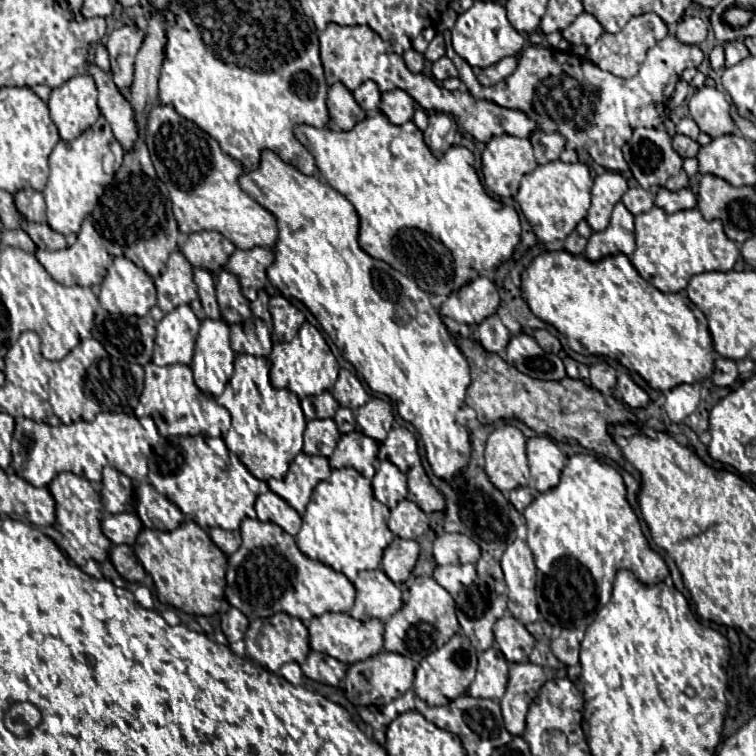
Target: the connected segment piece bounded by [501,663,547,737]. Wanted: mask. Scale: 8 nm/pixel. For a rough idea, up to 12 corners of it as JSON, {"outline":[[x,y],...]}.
{"outline":[[533,663],[509,665],[501,699],[505,729],[523,735],[527,709],[547,677]]}

